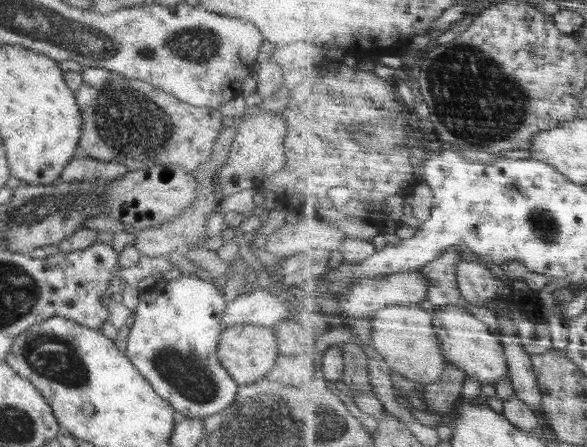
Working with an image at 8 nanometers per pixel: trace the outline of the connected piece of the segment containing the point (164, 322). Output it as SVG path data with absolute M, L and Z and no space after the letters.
M178 274L174 280L165 278L160 284L156 283L140 292L139 301L134 314L136 320L126 339L125 355L140 371L140 375L150 381L154 392L166 399L178 414L190 418L210 416L228 408L236 399L239 384L232 379L226 368L222 367L216 353L220 337L227 328L221 322L229 304L224 290L216 289L214 282L198 282L192 276L186 279Z

